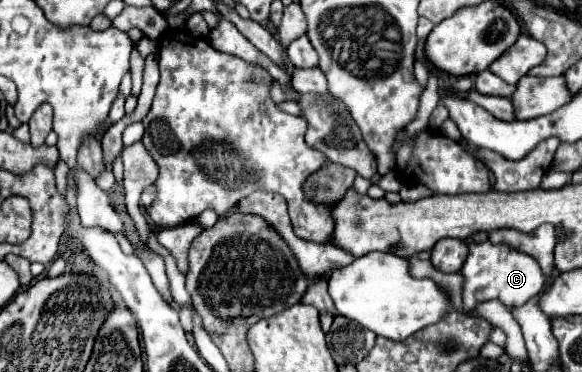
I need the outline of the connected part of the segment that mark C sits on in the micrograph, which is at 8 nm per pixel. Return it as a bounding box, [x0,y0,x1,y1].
[462,241,546,309]

